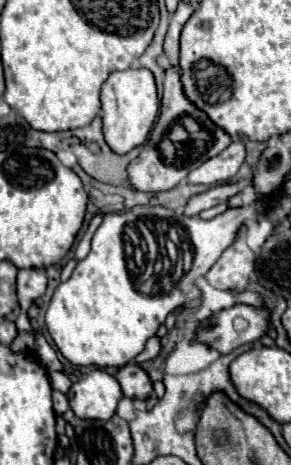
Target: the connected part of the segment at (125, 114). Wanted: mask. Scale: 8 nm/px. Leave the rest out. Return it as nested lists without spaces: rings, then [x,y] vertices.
[[[128,68],[122,72],[112,72],[102,86],[102,124],[104,124],[104,140],[110,150],[116,154],[128,154],[136,146],[142,146],[156,122],[158,114],[158,94],[154,76],[146,68]]]

